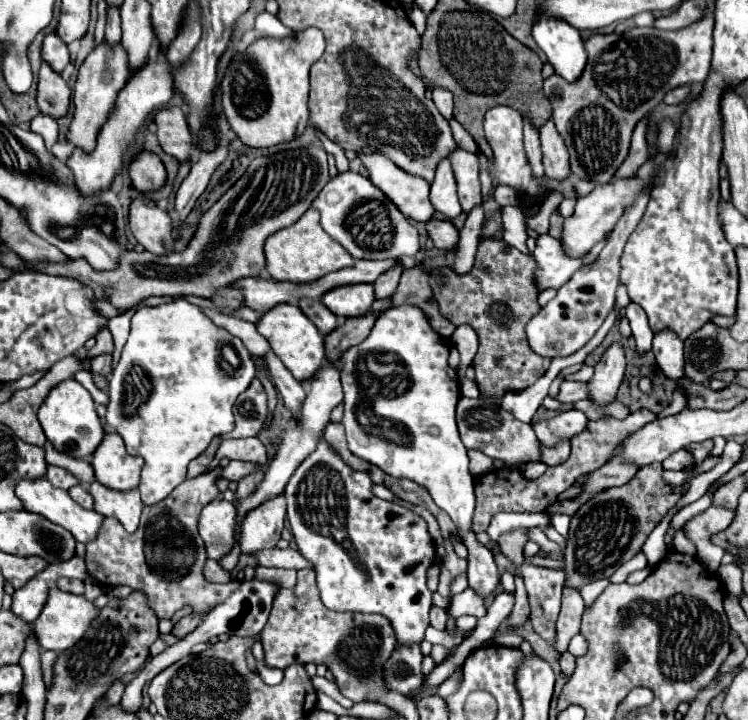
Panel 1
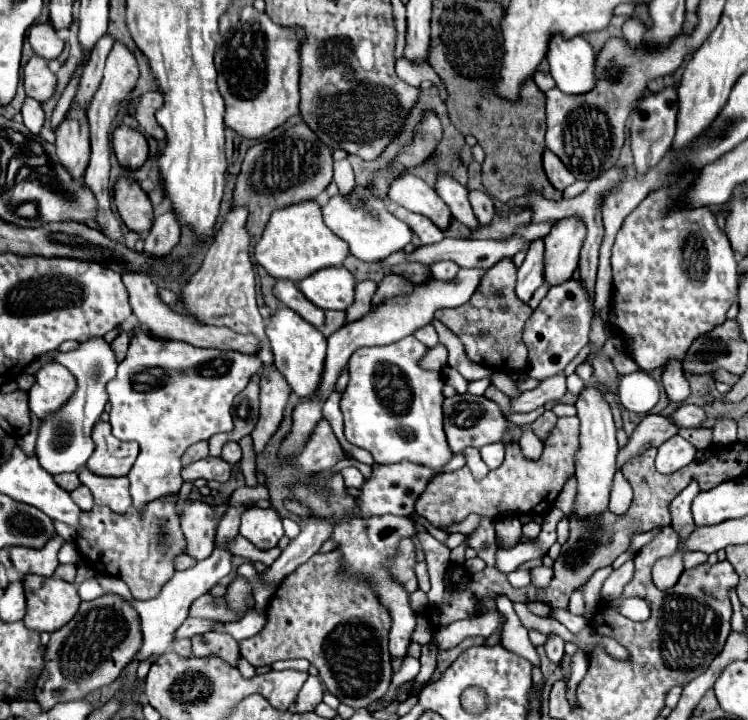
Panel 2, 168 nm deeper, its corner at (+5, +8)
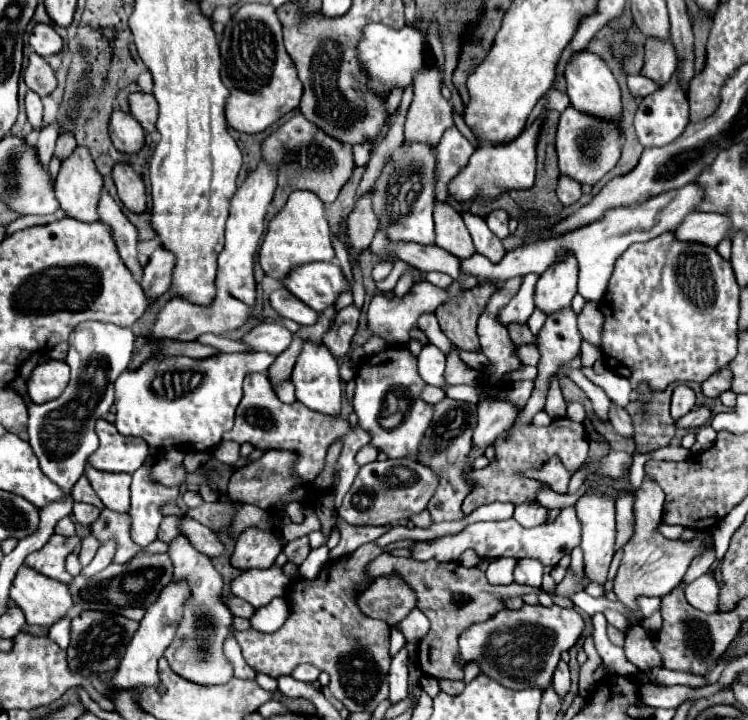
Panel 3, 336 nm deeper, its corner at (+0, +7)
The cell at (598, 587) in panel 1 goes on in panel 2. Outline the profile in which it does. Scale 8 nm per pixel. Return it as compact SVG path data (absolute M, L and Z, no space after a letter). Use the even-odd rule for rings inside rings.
M578 589L578 591L574 591L574 593L572 593L568 611L570 611L570 613L574 613L574 615L582 615L582 613L584 613L584 599L582 599L582 589Z

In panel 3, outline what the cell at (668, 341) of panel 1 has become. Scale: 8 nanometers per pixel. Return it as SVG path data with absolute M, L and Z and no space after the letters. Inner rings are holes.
M677 384L671 398L671 416L673 420L685 416L689 410L695 408L695 392L687 384Z

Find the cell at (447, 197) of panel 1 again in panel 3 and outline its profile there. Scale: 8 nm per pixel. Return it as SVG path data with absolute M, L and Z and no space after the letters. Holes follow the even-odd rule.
M469 210L463 212L463 220L465 220L465 226L469 228L471 232L471 238L473 238L473 244L475 244L475 250L483 256L487 256L491 262L499 262L505 254L505 248L501 244L501 240L489 230L489 226L485 224L485 220Z

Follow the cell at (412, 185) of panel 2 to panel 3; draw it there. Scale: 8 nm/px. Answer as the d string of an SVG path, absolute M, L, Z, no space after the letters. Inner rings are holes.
M435 200L433 208L433 218L435 218L435 244L457 258L469 258L475 254L469 230L463 224L461 214L447 202Z

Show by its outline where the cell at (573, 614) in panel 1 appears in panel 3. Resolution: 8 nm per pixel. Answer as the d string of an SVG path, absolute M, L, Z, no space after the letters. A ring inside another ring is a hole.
M561 660L557 664L557 670L553 672L553 686L555 686L555 690L557 690L557 694L561 698L569 690L569 668L567 668L567 662L565 660Z

